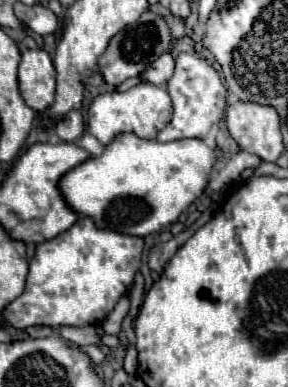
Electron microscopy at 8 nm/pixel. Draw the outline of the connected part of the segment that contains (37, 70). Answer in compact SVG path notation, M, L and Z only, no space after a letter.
M29 49L19 65L19 89L25 103L35 111L51 107L55 97L55 67L45 49Z

